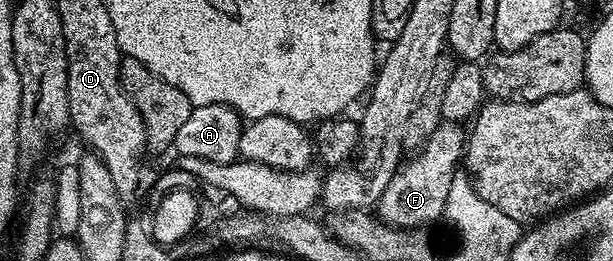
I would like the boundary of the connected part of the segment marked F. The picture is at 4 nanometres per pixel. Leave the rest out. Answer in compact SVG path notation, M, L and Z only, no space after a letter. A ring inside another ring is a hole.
M442 123L427 139L427 143L416 150L413 157L395 171L387 191L379 198L375 213L386 225L398 229L417 229L432 221L442 220L445 207L449 203L451 183L459 176L459 166L465 155L467 133L460 124ZM458 165L458 169L457 169Z

